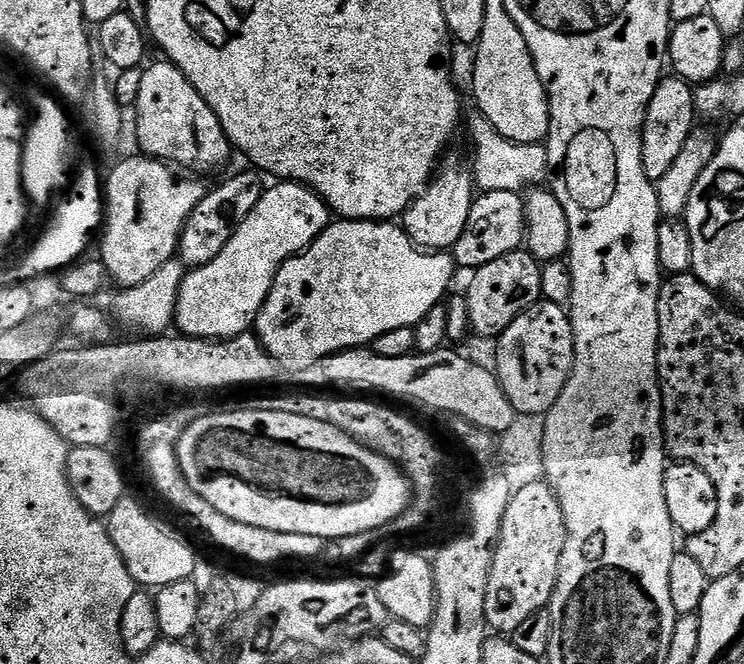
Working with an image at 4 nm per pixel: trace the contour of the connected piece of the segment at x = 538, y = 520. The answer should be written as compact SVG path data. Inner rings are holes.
M543 479L523 487L508 499L506 514L500 523L500 538L496 541L492 553L492 569L488 575L484 599L486 622L493 633L510 634L518 630L518 626L525 618L530 618L530 614L538 614L538 610L551 605L552 595L560 577L560 555L567 537L562 506L552 487Z

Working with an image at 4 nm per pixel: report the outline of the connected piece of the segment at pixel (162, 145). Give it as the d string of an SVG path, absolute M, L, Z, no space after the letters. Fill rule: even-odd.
M167 62L150 64L143 69L144 77L136 92L136 140L140 143L139 151L153 160L163 160L196 174L222 167L228 155L233 155L234 149L228 143L228 136L222 130L214 110L206 106L182 70Z

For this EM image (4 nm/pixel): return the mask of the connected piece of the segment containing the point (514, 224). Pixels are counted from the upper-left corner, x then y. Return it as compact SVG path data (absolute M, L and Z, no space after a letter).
M506 190L480 192L473 199L470 218L466 218L466 230L462 230L462 238L458 238L450 251L461 269L475 270L486 266L486 262L494 262L494 258L502 258L502 254L517 251L525 240L524 196Z

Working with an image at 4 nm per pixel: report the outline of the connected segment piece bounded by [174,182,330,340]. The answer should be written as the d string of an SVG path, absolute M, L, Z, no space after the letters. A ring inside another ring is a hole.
M276 182L265 187L258 206L246 214L242 226L234 230L230 242L226 242L222 254L206 266L185 271L184 280L180 283L180 293L176 303L174 328L179 335L193 336L199 340L229 340L235 336L244 336L255 325L258 314L272 289L278 270L291 256L309 248L324 233L330 223L330 209L324 199L312 188L295 182Z

